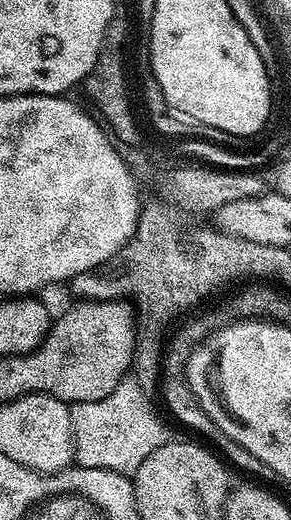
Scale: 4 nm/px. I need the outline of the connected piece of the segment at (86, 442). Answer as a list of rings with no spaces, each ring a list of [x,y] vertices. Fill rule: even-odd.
[[[125,379],[106,395],[106,399],[98,399],[94,403],[72,405],[72,434],[76,444],[75,464],[81,469],[105,469],[125,475],[134,475],[138,467],[142,467],[142,459],[146,455],[154,455],[158,447],[162,447],[170,440],[170,433],[164,426],[162,418],[156,414],[156,409],[151,405],[149,394],[142,391],[142,387],[134,379]]]

